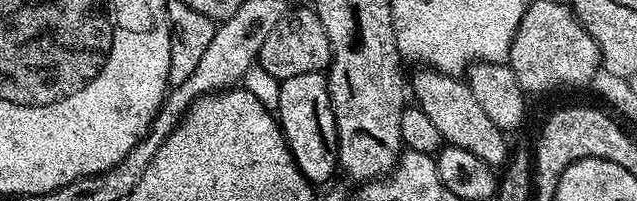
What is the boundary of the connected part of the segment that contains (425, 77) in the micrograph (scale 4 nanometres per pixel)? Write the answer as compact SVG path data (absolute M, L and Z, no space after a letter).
M428 68L418 69L418 74L411 78L411 98L416 105L439 128L439 136L451 146L467 148L474 156L479 156L487 165L494 168L504 167L511 153L511 145L506 131L500 130L497 125L483 112L479 100L471 96L468 81L451 74L441 74L438 70Z

